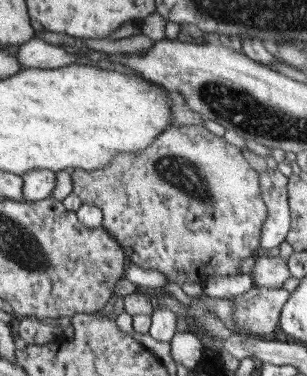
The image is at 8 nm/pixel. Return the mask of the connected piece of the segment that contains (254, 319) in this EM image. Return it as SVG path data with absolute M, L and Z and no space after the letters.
M254 288L230 298L236 306L232 312L232 322L238 334L244 336L264 336L278 328L278 316L282 306L288 302L290 292L284 288Z

